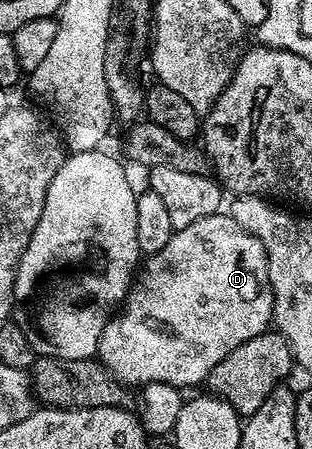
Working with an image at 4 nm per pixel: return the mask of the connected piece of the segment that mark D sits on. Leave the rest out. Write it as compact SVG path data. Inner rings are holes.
M220 211L205 219L197 219L197 223L189 223L189 227L174 230L169 243L166 243L161 251L148 256L142 262L137 273L137 280L127 290L127 296L122 302L121 308L108 321L105 331L101 335L97 357L118 381L128 387L142 387L156 381L157 383L175 385L180 391L183 391L186 390L186 385L202 386L207 380L209 371L213 371L213 367L217 367L217 363L221 363L221 359L225 359L225 355L229 355L229 351L241 347L241 343L249 343L249 339L253 339L253 335L268 332L274 316L275 296L269 283L269 267L267 266L265 247L261 247L259 240L253 235L249 235L249 231L245 231L245 227L241 227L241 223L237 223L226 212Z

